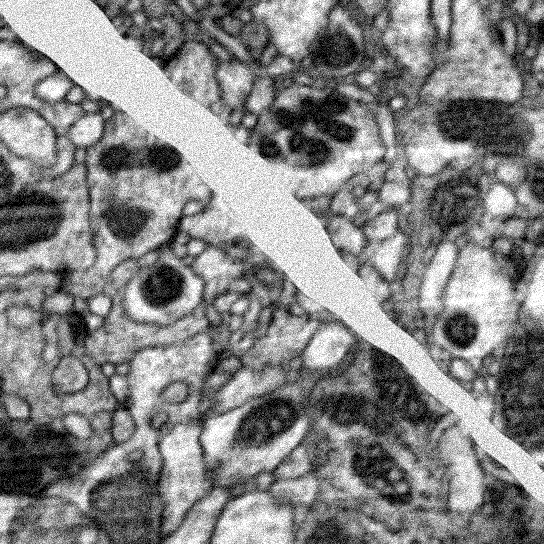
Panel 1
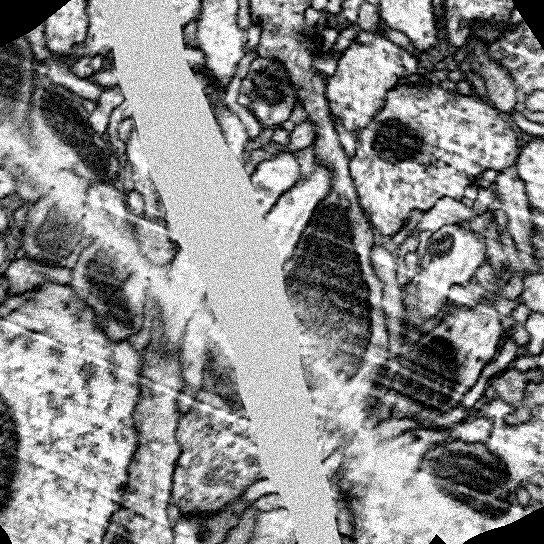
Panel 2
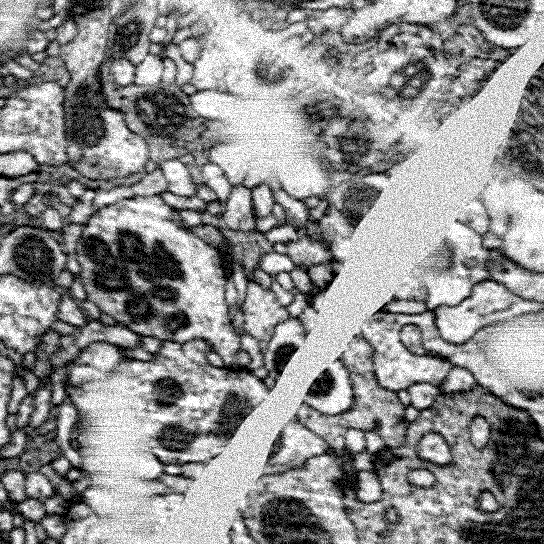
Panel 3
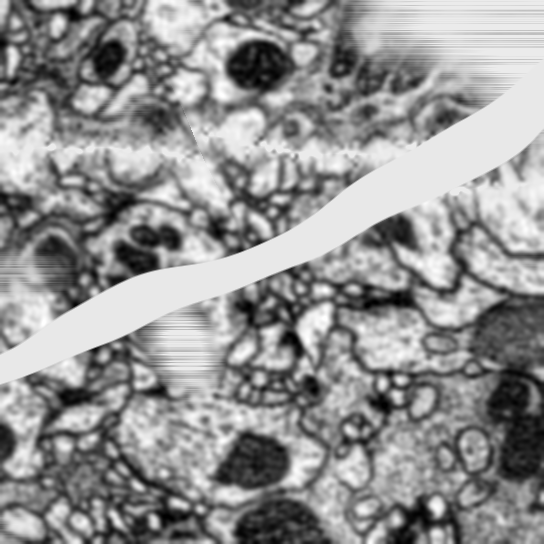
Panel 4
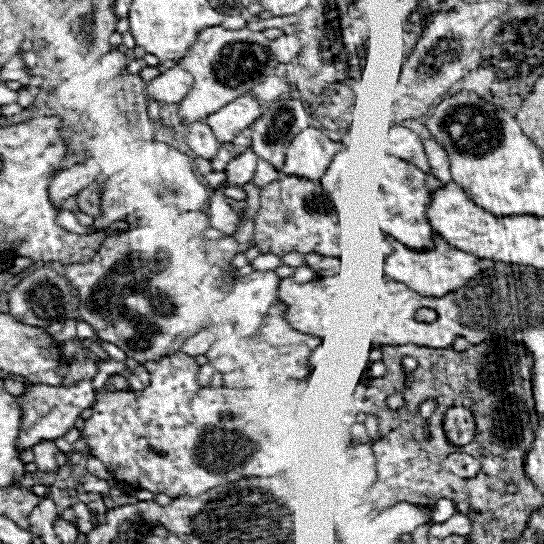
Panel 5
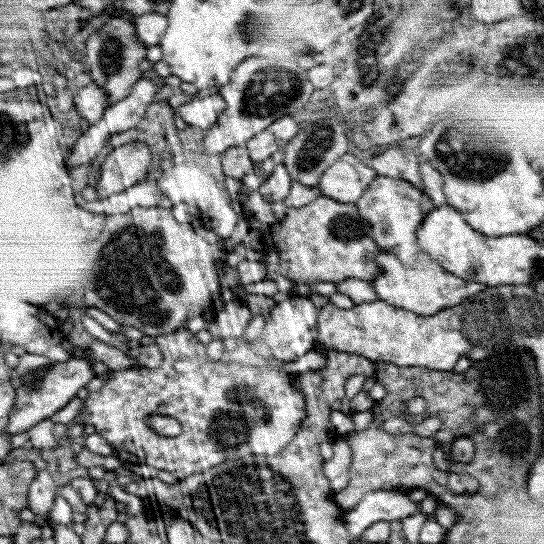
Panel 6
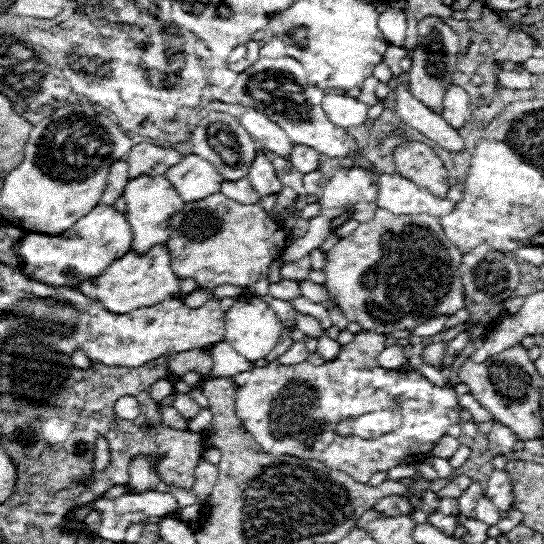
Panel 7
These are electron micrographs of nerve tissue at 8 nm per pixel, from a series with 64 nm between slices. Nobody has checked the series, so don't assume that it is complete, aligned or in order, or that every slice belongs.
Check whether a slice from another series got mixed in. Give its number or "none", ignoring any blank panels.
2

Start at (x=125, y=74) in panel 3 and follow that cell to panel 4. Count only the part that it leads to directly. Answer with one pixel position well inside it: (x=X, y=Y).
(x=90, y=98)

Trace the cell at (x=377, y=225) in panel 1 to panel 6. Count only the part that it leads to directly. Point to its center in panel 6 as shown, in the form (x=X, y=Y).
(x=236, y=165)

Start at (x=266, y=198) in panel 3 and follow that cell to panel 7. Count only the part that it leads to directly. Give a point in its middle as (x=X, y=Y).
(x=241, y=192)

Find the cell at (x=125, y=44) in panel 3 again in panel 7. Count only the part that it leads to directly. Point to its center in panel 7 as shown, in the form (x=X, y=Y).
(x=433, y=60)

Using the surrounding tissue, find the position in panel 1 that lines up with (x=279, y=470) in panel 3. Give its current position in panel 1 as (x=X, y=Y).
(x=92, y=221)

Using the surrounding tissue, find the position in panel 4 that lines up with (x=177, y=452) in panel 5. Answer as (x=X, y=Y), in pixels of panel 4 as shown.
(x=214, y=463)

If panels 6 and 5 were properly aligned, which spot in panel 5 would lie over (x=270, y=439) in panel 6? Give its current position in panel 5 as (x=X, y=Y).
(x=269, y=461)

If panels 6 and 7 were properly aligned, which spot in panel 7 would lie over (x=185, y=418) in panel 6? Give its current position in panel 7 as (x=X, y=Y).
(x=358, y=418)

